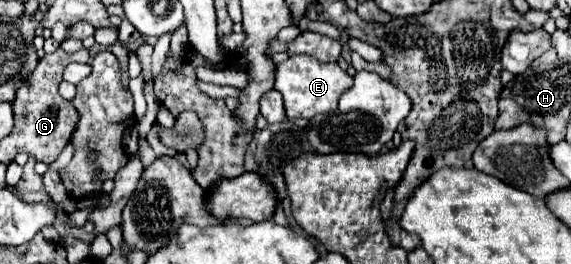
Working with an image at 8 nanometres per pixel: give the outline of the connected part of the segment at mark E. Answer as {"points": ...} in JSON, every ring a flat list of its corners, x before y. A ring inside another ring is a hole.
{"points":[[298,55,298,57,290,57,288,61,276,67,274,89,280,91,284,97,284,109,288,119,294,117,312,119,318,113,334,111,340,95,346,89,350,89,350,83,352,77,344,69,340,69,338,63,320,63,316,59,310,59,308,55]]}

